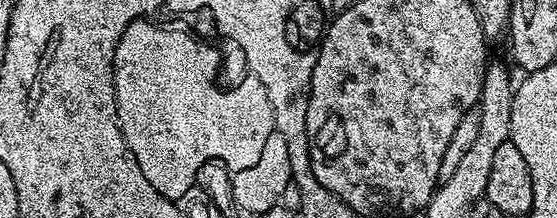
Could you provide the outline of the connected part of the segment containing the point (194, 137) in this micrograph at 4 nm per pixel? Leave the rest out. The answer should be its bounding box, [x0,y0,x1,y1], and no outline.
[113,17,269,201]

